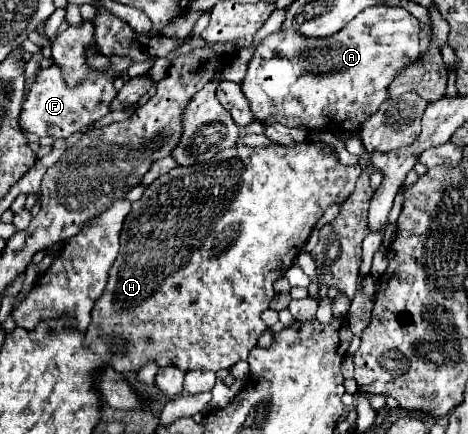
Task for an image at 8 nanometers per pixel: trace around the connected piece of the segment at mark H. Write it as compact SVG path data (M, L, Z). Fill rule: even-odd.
M303 142L303 144L293 144L293 146L281 146L281 144L269 144L269 146L235 146L231 150L225 150L223 154L211 158L209 162L199 162L193 166L177 166L171 172L159 176L151 186L145 188L141 200L133 202L133 208L129 212L129 216L123 222L121 228L121 248L119 254L109 270L109 280L107 286L103 290L103 294L99 296L99 300L95 302L93 310L91 310L91 324L85 332L85 340L83 346L89 348L91 342L95 338L111 338L111 336L123 336L127 340L127 344L123 346L115 346L113 348L113 356L109 360L109 366L117 372L117 374L131 374L141 370L149 360L153 360L159 368L163 366L177 366L179 370L221 370L221 368L231 368L233 364L237 364L239 360L247 360L249 350L257 344L257 338L261 336L263 330L267 330L265 322L261 320L261 312L269 308L269 302L273 298L273 282L277 278L281 278L291 266L293 260L299 256L299 252L303 250L311 230L315 228L317 220L323 216L323 212L327 210L327 206L343 202L355 188L355 182L361 174L361 166L343 166L339 164L337 156L331 154L331 146L321 144L321 142Z

